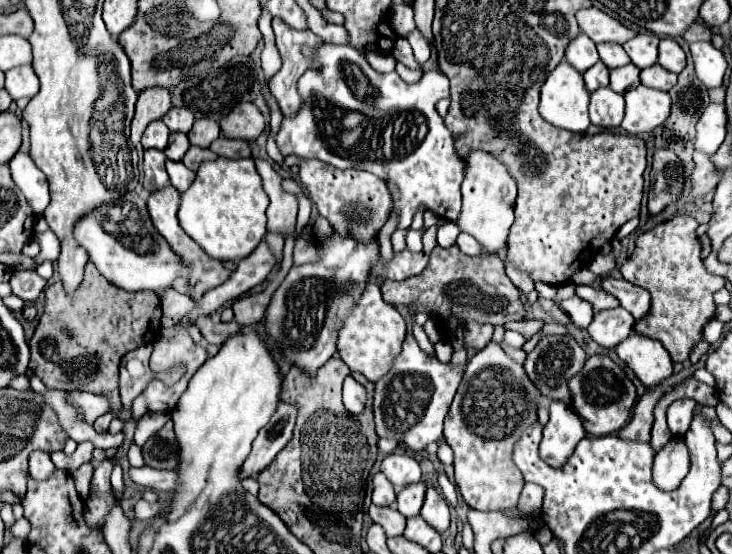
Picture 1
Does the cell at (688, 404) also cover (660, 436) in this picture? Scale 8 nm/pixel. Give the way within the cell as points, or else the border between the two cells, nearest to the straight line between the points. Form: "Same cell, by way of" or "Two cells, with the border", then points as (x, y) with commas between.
Two cells, with the border (673, 401), (669, 405), (669, 408), (667, 409), (666, 418), (668, 430), (671, 431), (671, 433), (674, 435), (674, 438)

